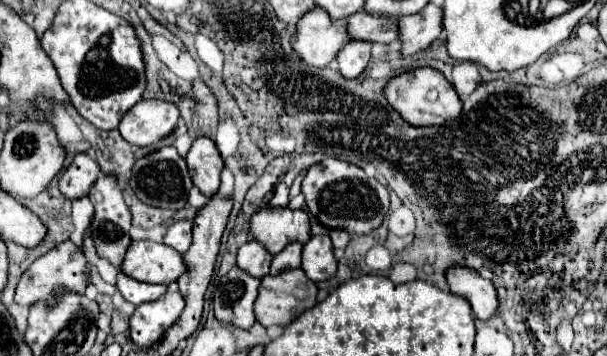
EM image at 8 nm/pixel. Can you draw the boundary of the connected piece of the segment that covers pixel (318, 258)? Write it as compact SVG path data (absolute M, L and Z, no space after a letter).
M315 235L303 245L303 265L301 269L315 283L331 279L337 271L337 261L333 257L333 245L329 235Z

